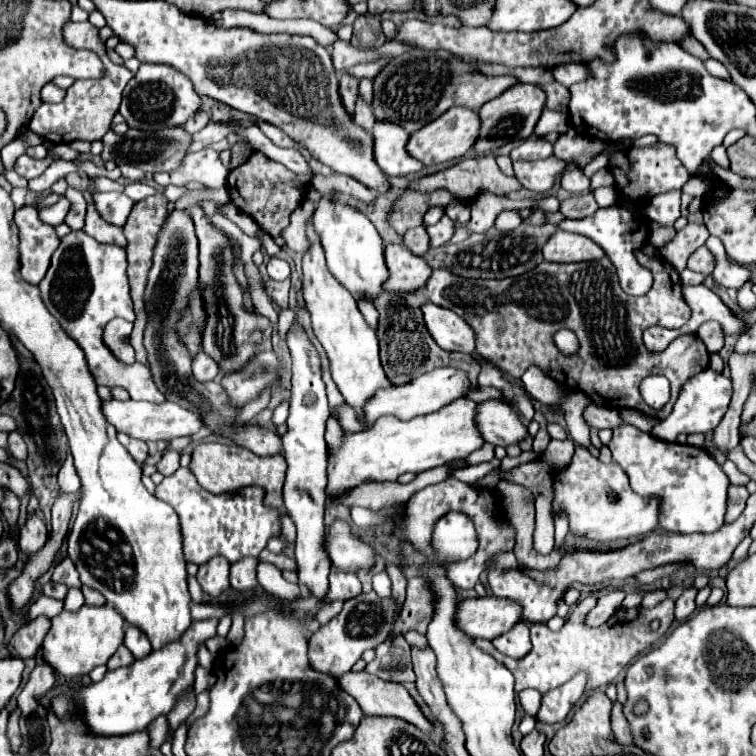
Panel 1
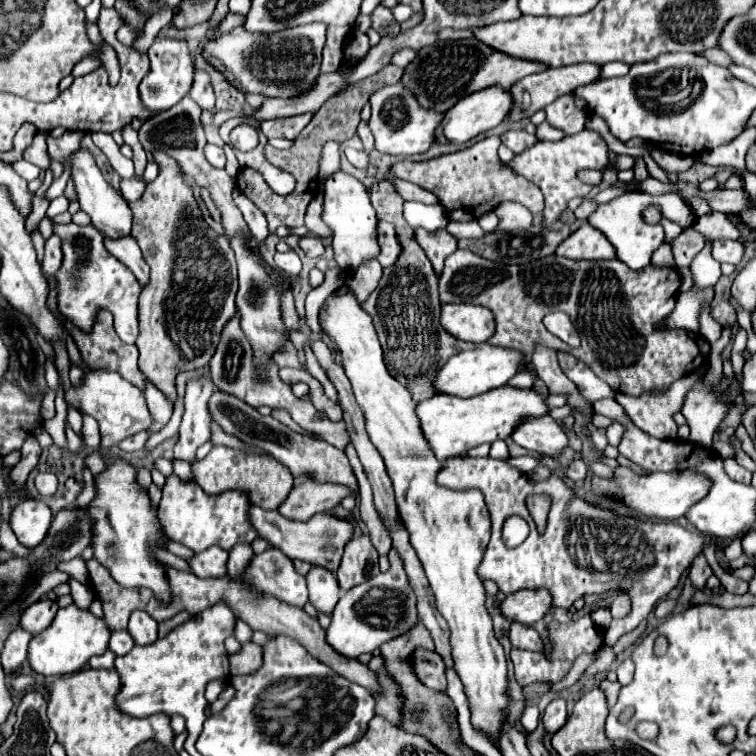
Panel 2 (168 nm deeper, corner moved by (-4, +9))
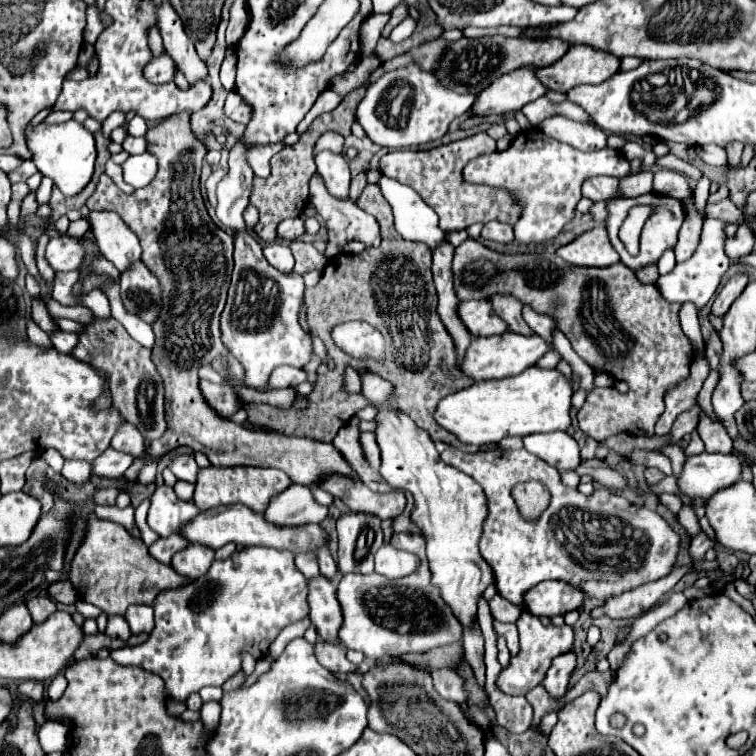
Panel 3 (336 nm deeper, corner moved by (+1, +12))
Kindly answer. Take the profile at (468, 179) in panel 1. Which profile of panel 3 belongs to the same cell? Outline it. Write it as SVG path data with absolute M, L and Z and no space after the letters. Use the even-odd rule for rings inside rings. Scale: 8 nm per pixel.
M485 132L473 134L465 140L457 140L451 144L443 144L431 150L393 150L381 156L381 174L399 180L401 184L411 186L425 204L429 204L439 216L439 228L443 232L465 230L475 222L507 222L515 224L519 220L519 206L511 200L511 194L499 188L489 186L475 186L463 180L463 168L469 160L481 154L495 152L495 140L489 138Z

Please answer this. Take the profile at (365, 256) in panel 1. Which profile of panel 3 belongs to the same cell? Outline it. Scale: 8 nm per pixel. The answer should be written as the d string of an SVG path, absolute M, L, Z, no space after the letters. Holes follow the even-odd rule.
M323 150L315 156L317 172L323 176L327 190L337 198L349 198L349 164L343 154L333 154L329 150Z

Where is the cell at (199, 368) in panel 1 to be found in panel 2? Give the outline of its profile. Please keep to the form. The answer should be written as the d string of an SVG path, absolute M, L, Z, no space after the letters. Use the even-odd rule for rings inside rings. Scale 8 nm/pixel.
M202 373L196 379L190 379L186 383L186 397L184 397L184 417L178 433L178 441L174 447L176 459L194 461L196 449L210 439L210 415L208 415L208 399L212 395L212 379L210 373Z

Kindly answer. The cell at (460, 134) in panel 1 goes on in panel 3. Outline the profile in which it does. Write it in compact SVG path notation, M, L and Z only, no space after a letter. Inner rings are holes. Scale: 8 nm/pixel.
M519 68L515 72L497 78L489 88L485 88L479 94L471 112L483 116L515 112L545 94L547 88L539 84L539 78L535 76L535 68Z

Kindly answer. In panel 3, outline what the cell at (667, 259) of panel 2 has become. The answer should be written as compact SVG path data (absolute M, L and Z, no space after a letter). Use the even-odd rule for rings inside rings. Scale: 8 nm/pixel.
M645 266L643 270L637 272L637 280L643 284L655 284L655 280L659 278L657 274L657 266Z

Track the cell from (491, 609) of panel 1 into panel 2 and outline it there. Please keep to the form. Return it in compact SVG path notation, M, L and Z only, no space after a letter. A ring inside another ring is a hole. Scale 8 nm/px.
M524 589L516 591L512 595L506 595L502 603L498 603L498 611L508 621L518 621L524 625L534 625L538 619L544 617L544 613L550 609L550 593L546 589Z

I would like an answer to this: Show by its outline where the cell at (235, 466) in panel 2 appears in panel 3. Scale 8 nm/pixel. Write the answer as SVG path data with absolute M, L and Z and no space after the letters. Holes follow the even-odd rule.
M235 466L235 468L201 468L199 478L195 484L195 496L193 502L199 510L217 508L221 504L245 504L247 508L263 514L269 506L271 498L281 494L293 484L293 480L275 468L251 468L251 466Z

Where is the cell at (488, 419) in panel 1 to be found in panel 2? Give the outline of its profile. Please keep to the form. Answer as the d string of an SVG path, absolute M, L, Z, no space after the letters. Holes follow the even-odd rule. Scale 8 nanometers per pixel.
M544 415L544 419L528 419L510 437L520 447L538 451L540 455L558 455L568 443L564 429L550 415Z

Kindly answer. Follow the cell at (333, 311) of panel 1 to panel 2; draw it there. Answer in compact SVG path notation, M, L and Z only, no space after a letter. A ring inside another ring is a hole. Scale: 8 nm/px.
M352 291L346 293L332 293L320 307L320 327L322 331L338 345L340 357L342 357L342 367L346 377L352 383L354 397L358 405L364 411L366 417L366 431L380 451L386 471L394 483L394 493L396 493L396 503L400 517L410 533L410 543L418 553L418 559L422 561L426 579L430 583L430 589L436 597L436 609L444 617L444 621L450 627L450 647L452 647L452 659L454 659L454 669L462 679L464 685L464 695L468 699L468 707L472 713L472 725L484 733L484 737L490 739L492 745L498 747L498 737L508 721L508 705L510 705L510 695L508 695L508 663L504 649L500 641L496 639L496 633L492 629L492 619L484 607L486 591L482 587L482 579L476 573L476 567L482 561L484 549L490 541L490 513L486 509L484 497L480 495L478 489L466 489L466 491L452 491L446 487L436 485L436 473L440 471L442 463L436 461L432 455L424 435L420 433L420 421L414 413L416 403L412 401L410 391L400 385L386 369L384 359L382 359L382 347L378 341L378 333L372 327L370 315L360 307L356 295Z

